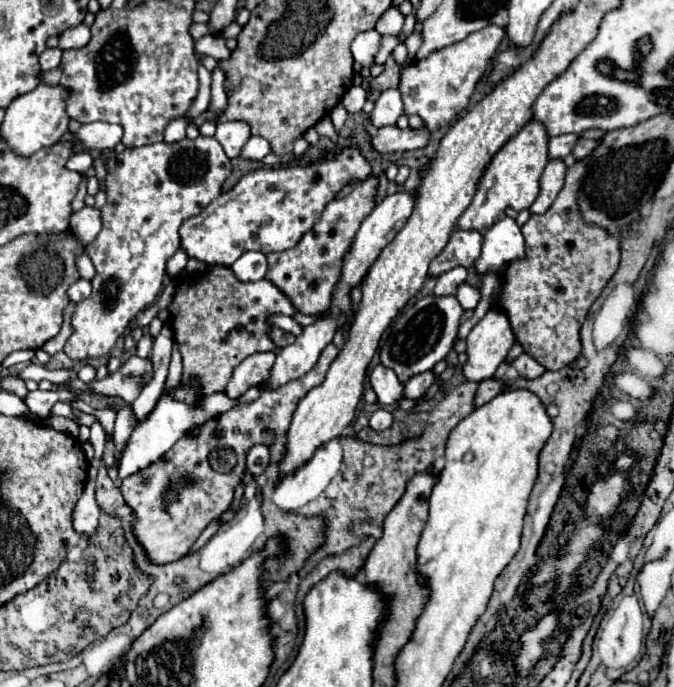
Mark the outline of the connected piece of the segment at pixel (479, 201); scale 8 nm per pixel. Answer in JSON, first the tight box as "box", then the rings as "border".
{"box":[457,122,547,230],"border":[[[529,122],[517,136],[513,136],[489,162],[483,170],[483,176],[477,184],[477,192],[469,204],[469,208],[459,216],[457,228],[461,230],[487,230],[507,208],[517,212],[529,208],[537,198],[539,178],[547,166],[547,132],[543,124]]]}

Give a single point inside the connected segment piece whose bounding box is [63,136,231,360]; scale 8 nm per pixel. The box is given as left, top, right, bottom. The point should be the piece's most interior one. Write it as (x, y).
(152, 190)

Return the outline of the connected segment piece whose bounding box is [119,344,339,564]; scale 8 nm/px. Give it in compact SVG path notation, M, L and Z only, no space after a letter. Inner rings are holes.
M329 344L321 356L319 362L315 364L313 370L309 370L305 376L287 382L285 386L277 388L277 390L261 390L261 396L251 402L251 404L237 404L233 406L233 410L227 410L225 414L221 414L217 418L211 418L209 422L205 422L197 434L193 436L185 436L181 438L165 456L161 456L155 464L151 464L145 470L139 470L131 476L127 476L119 490L125 498L125 504L133 510L135 516L135 524L133 524L133 534L137 538L137 542L141 544L141 548L145 550L149 562L153 564L169 564L169 562L177 562L179 558L183 558L189 548L193 546L193 542L199 538L199 534L213 522L217 520L233 502L233 490L235 486L241 482L243 474L245 474L245 454L249 452L249 448L253 444L265 444L271 446L275 438L285 436L291 416L297 408L297 402L315 386L319 386L331 366L331 362L335 360L335 356L339 354L339 348ZM223 448L231 448L237 456L237 462L223 462Z

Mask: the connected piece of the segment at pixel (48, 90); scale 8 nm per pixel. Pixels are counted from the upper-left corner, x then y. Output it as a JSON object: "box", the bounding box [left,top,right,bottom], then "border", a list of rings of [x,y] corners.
{"box":[1,84,69,158],"border":[[[39,84],[35,90],[17,96],[5,110],[5,118],[1,122],[1,138],[3,142],[19,156],[27,158],[45,146],[53,146],[65,132],[69,124],[69,116],[65,112],[65,100],[69,90],[61,86],[43,86]]]}

